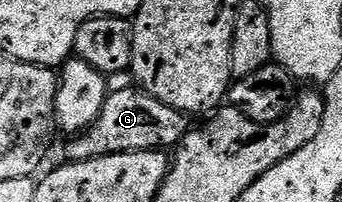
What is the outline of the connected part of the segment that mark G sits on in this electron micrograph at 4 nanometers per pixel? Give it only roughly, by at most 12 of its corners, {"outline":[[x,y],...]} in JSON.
{"outline":[[135,86],[71,136],[69,163],[175,148],[189,116]]}

